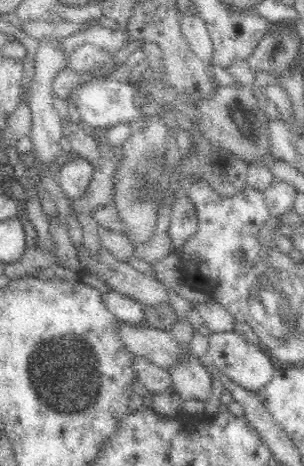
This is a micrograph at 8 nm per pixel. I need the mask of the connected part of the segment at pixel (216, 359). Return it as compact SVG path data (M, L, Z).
M222 332L222 334L210 334L207 338L207 345L206 355L209 361L222 376L226 376L243 390L257 394L272 381L277 366L271 362L267 351L261 350L250 338L243 337L236 332Z

